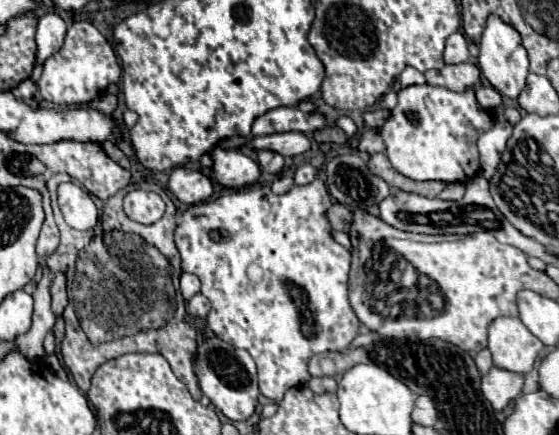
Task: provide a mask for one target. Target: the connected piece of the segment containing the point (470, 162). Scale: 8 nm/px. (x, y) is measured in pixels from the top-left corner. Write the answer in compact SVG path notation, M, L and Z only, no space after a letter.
M409 85L399 91L397 107L391 111L391 117L379 129L385 141L385 153L391 165L405 177L415 181L437 179L445 183L463 183L479 173L479 155L477 155L477 139L481 133L493 127L493 115L489 109L481 107L475 97L475 87L467 87L465 91L451 91L447 87L425 85Z

